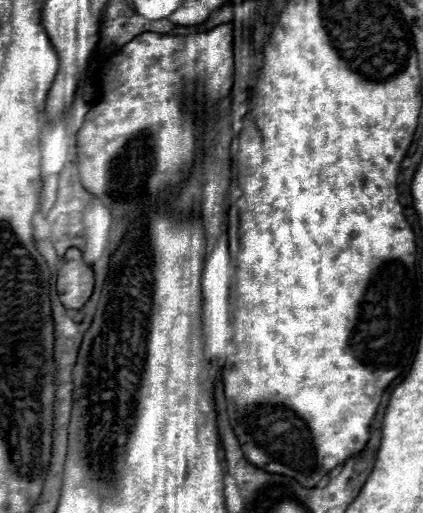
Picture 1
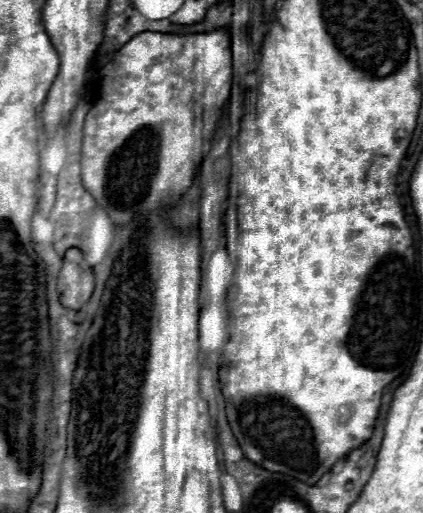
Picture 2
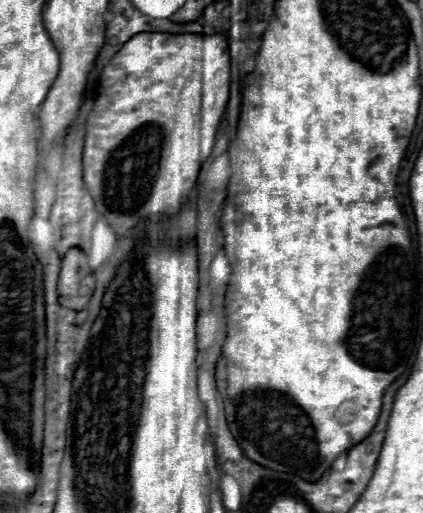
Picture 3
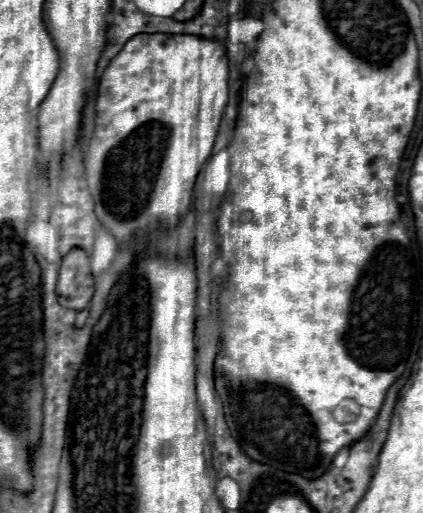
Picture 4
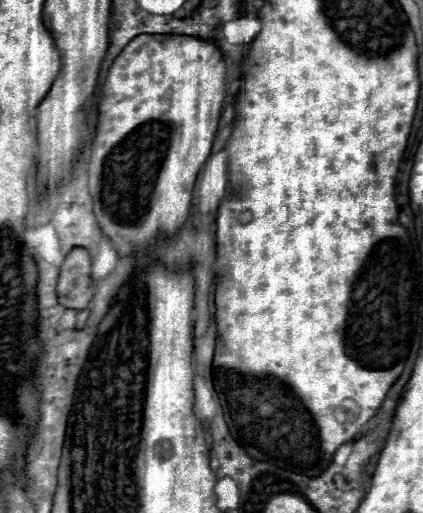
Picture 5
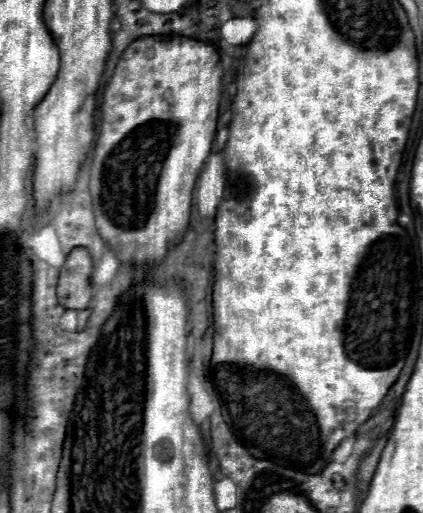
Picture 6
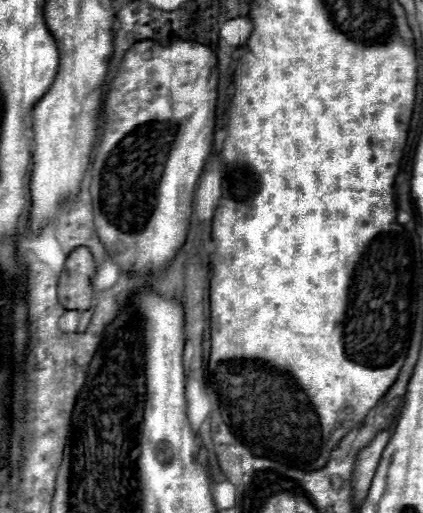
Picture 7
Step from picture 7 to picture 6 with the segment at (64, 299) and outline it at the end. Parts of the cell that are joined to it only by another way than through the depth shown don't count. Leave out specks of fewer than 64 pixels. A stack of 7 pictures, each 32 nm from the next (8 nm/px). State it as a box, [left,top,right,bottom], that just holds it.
[58,248,94,310]

